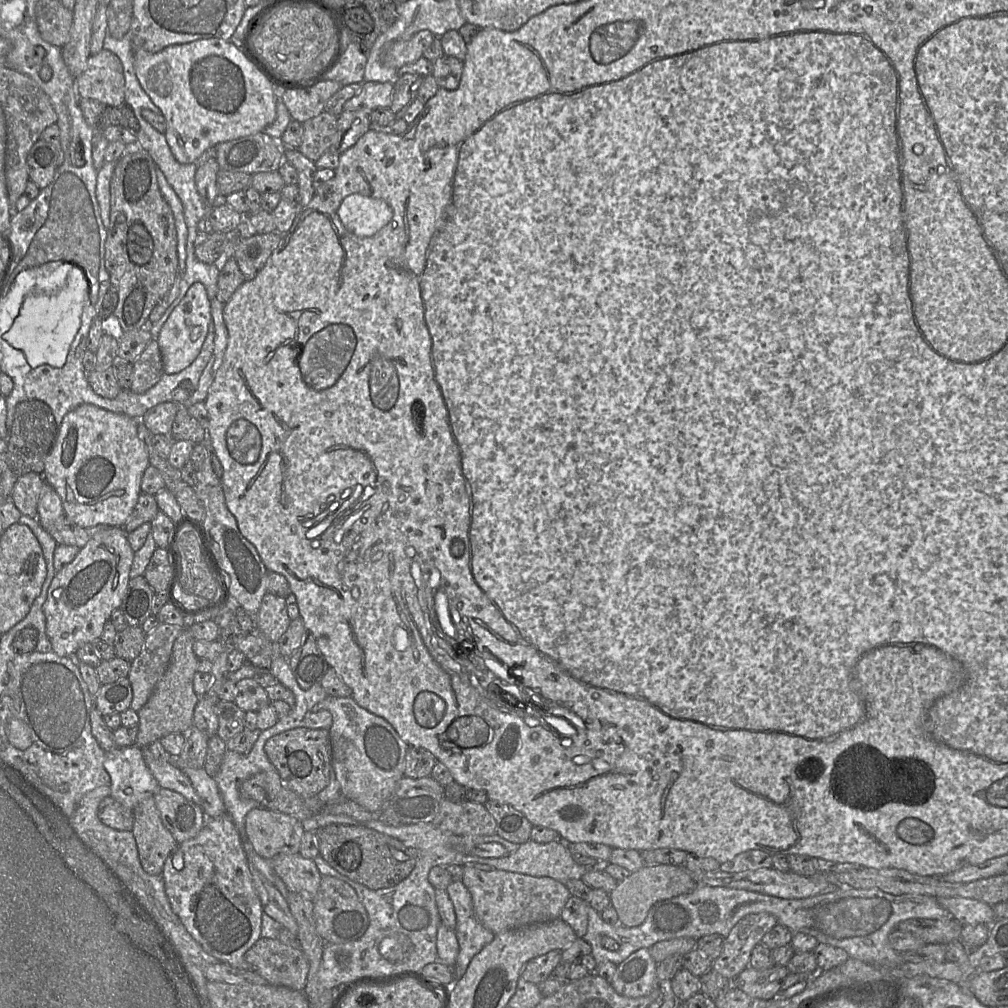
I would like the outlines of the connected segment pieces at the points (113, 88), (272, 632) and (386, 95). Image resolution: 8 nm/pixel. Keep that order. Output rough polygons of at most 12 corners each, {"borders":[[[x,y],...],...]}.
{"borders":[[[104,48],[75,79],[80,99],[124,102],[120,59]],[[267,592],[256,632],[277,643],[290,621],[286,599]],[[364,81],[344,111],[389,108],[394,83]]]}

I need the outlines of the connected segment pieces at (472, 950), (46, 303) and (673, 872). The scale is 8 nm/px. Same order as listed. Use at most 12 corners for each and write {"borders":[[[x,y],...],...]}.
{"borders":[[[462,880],[446,892],[456,915],[456,982],[495,934],[476,919]],[[73,265],[66,285],[29,293],[3,338],[32,368],[61,368],[89,285]],[[646,864],[609,896],[620,923],[644,922],[658,901],[689,893],[684,866]]]}

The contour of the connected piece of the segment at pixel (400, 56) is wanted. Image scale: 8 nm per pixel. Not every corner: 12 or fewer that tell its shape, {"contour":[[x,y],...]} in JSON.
{"contour":[[422,30],[408,40],[388,42],[385,67],[400,70],[422,57],[434,38]]}

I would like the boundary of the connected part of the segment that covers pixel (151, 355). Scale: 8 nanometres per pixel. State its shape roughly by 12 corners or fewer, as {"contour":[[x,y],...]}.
{"contour":[[157,339],[133,362],[130,391],[142,394],[163,376]]}

